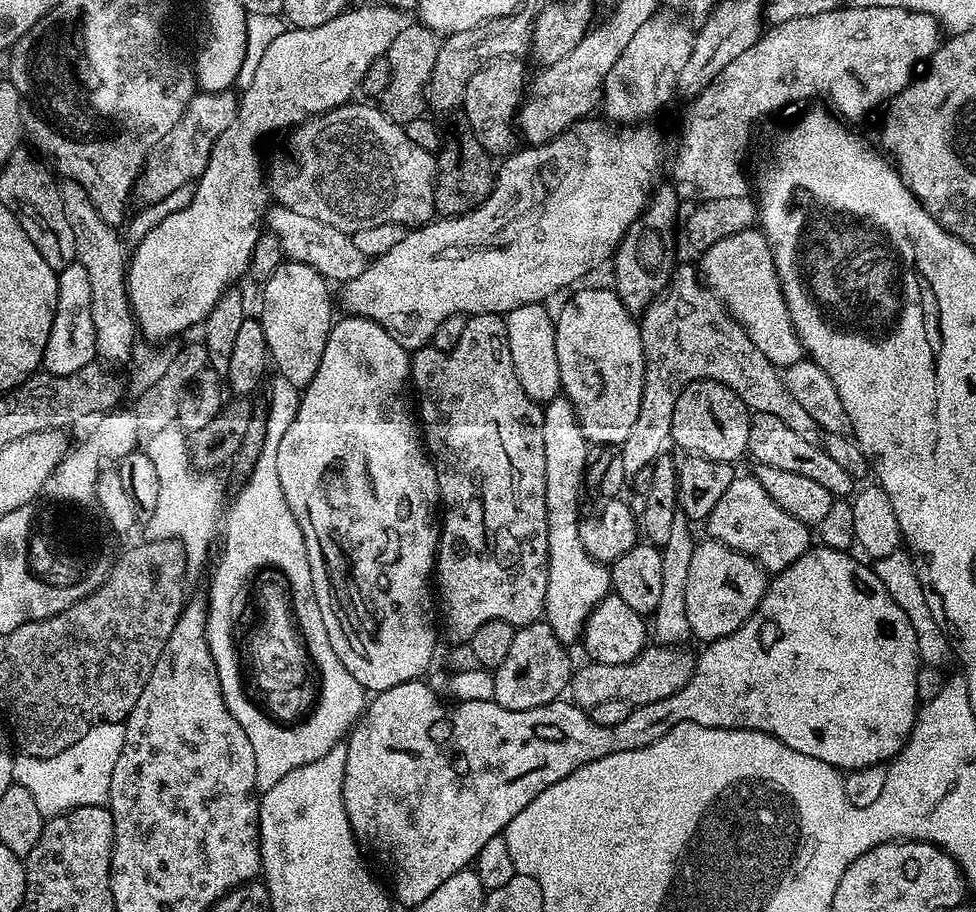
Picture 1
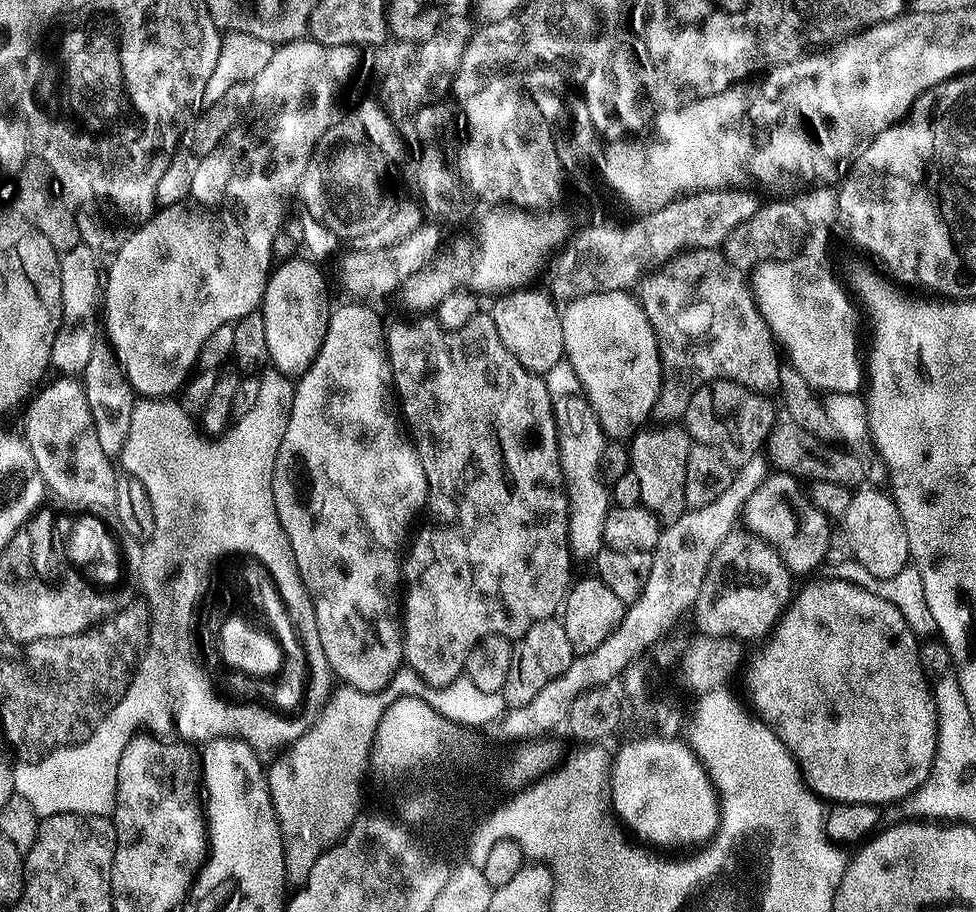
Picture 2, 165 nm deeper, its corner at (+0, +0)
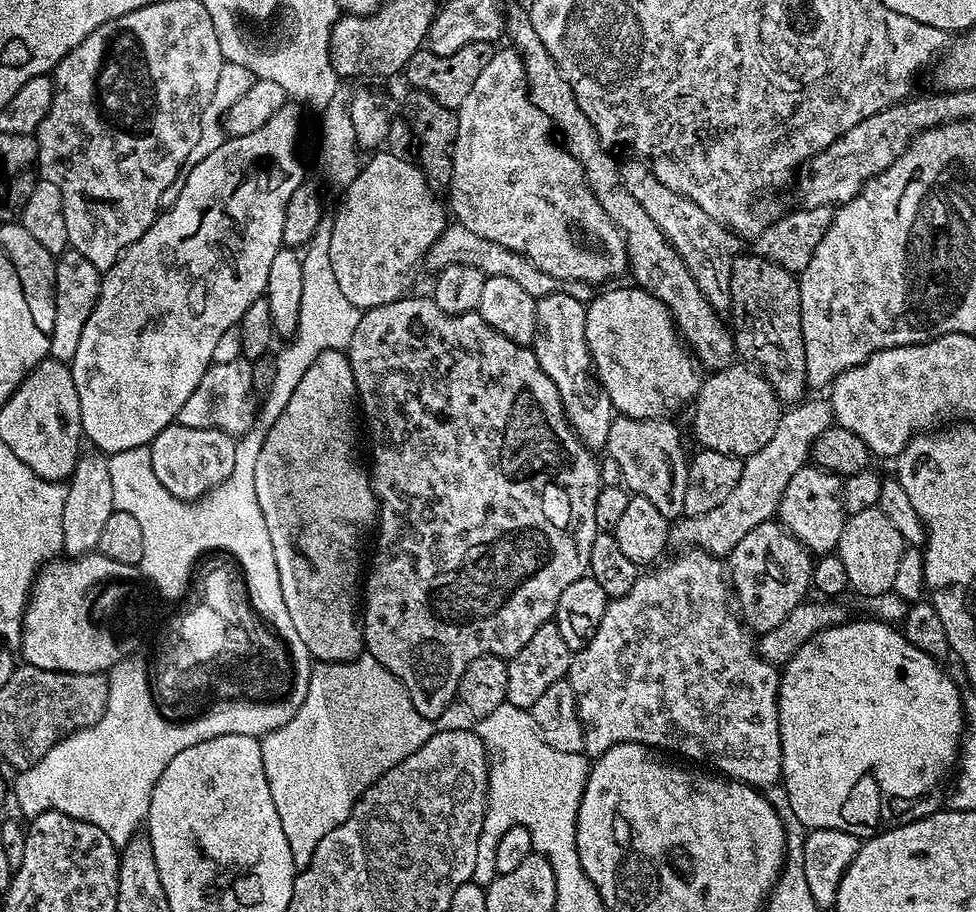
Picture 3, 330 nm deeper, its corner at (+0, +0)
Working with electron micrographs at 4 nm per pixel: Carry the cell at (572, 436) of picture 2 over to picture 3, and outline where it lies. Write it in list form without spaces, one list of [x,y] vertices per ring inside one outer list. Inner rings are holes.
[[[557,290],[537,299],[534,351],[538,358],[538,366],[542,366],[550,382],[558,386],[568,424],[586,447],[599,450],[607,445],[614,409],[610,402],[610,394],[606,394],[596,376],[590,346],[586,342],[587,313],[585,301],[572,297],[565,290]]]

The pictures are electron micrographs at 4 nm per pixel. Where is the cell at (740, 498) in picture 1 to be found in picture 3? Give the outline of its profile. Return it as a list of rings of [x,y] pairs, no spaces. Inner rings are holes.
[[[806,466],[790,478],[782,494],[779,523],[813,554],[832,554],[840,547],[846,513],[841,477],[825,468]]]

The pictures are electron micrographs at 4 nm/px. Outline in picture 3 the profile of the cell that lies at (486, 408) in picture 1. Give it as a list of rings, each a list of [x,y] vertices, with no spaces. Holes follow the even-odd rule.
[[[405,294],[398,300],[391,300],[388,304],[379,304],[367,309],[361,315],[358,322],[358,330],[354,330],[354,338],[350,338],[346,349],[346,355],[354,374],[356,394],[362,408],[364,404],[364,420],[368,423],[368,440],[372,443],[370,479],[378,505],[378,519],[374,529],[376,549],[372,552],[372,565],[368,568],[368,585],[364,588],[364,604],[362,600],[362,631],[364,633],[364,648],[367,655],[374,657],[385,670],[390,674],[394,674],[394,678],[404,684],[407,695],[410,697],[410,701],[412,700],[413,706],[411,707],[414,709],[415,714],[427,718],[437,718],[436,716],[442,715],[451,706],[452,700],[454,704],[454,701],[457,699],[460,690],[460,679],[467,664],[474,662],[474,658],[478,658],[479,656],[502,656],[510,658],[514,654],[518,654],[518,650],[522,650],[522,646],[526,646],[526,642],[530,642],[530,638],[534,638],[534,630],[538,630],[538,626],[549,623],[555,617],[558,598],[562,598],[562,593],[566,591],[566,586],[570,586],[570,582],[578,582],[578,578],[586,575],[588,572],[588,563],[590,562],[592,537],[598,531],[594,522],[594,502],[598,502],[598,494],[602,485],[600,483],[600,465],[597,457],[592,457],[595,456],[593,449],[586,447],[579,437],[576,436],[576,431],[568,424],[568,418],[562,406],[562,398],[558,394],[558,386],[554,386],[554,382],[550,382],[546,370],[542,370],[542,366],[538,366],[538,358],[535,351],[531,347],[515,344],[513,340],[506,338],[506,334],[494,330],[494,326],[490,326],[480,317],[479,311],[450,314],[446,310],[442,310],[442,306],[438,306],[427,295],[412,295]]]

